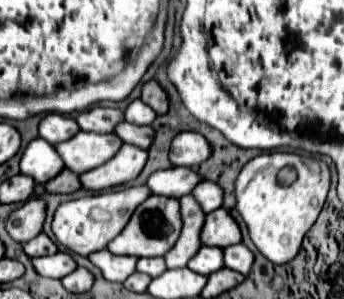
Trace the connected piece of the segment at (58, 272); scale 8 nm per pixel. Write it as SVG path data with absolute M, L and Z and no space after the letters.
M59 251L59 253L49 255L49 257L37 257L37 259L33 259L33 267L43 277L63 279L65 275L69 275L71 271L77 269L77 263L73 261L73 257L69 253L61 253Z

